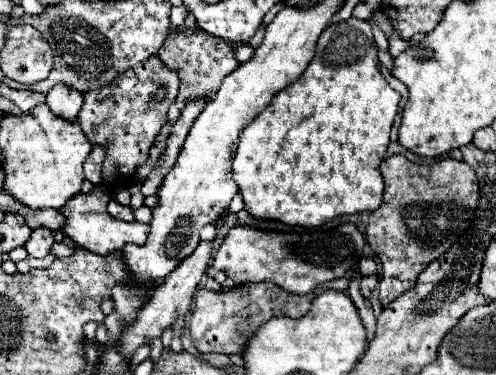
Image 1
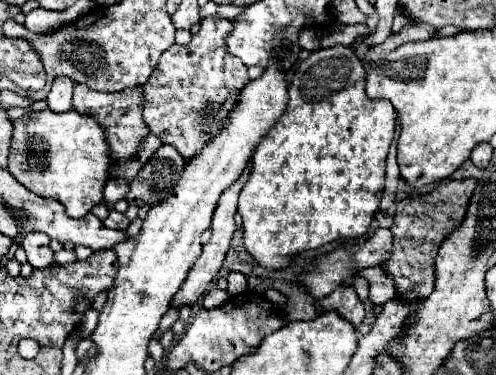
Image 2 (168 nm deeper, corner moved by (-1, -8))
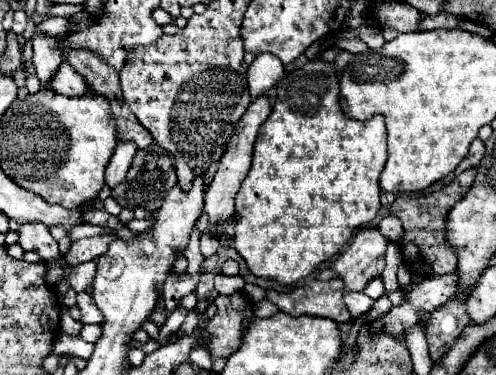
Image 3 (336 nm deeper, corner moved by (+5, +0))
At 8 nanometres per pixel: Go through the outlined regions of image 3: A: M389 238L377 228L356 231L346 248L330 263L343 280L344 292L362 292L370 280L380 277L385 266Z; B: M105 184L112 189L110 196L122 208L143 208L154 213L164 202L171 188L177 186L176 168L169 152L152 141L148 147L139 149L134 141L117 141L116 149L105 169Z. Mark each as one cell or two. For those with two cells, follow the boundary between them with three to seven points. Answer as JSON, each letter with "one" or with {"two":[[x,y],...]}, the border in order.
{"A":"one","B":{"two":[[139,149],[135,152],[124,178],[111,188]]}}

